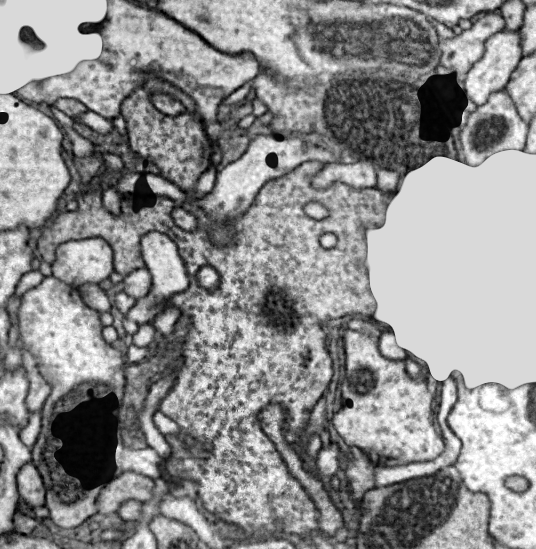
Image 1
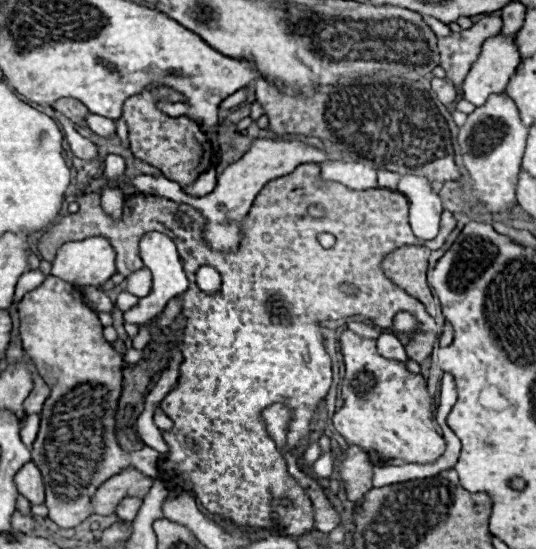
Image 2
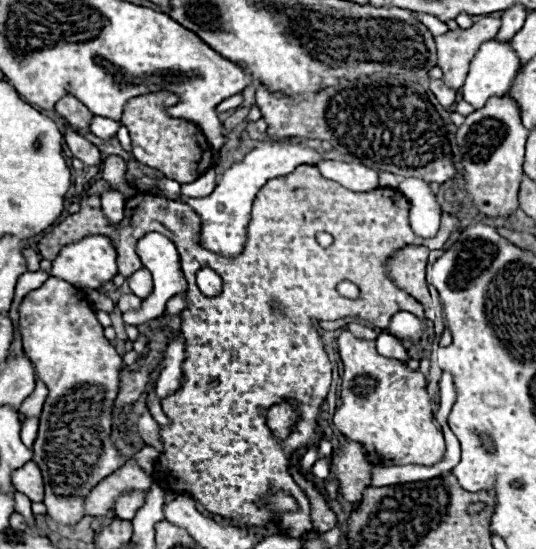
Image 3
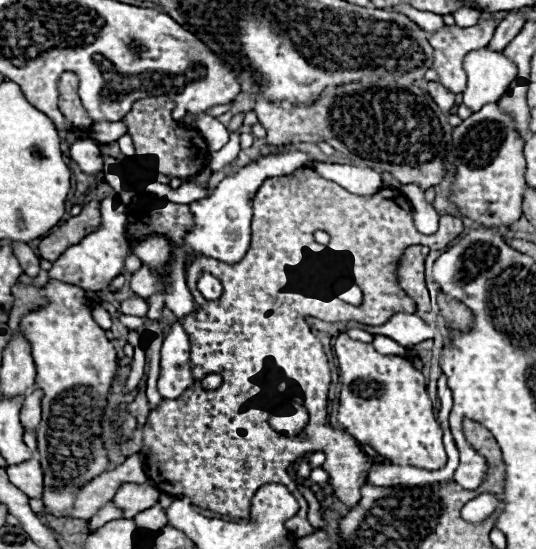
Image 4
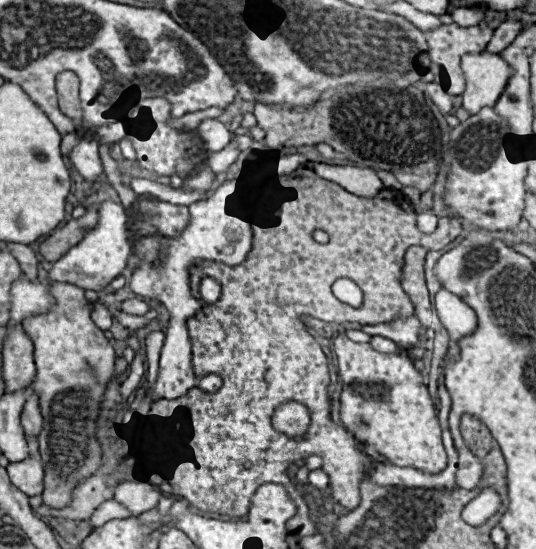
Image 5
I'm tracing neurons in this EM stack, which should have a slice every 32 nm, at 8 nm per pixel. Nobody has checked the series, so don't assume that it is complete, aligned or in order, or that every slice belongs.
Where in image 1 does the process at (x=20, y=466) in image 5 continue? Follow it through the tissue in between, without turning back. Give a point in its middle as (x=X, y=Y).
(x=32, y=491)

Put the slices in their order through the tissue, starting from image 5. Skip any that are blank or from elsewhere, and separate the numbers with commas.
5, 4, 3, 2, 1

